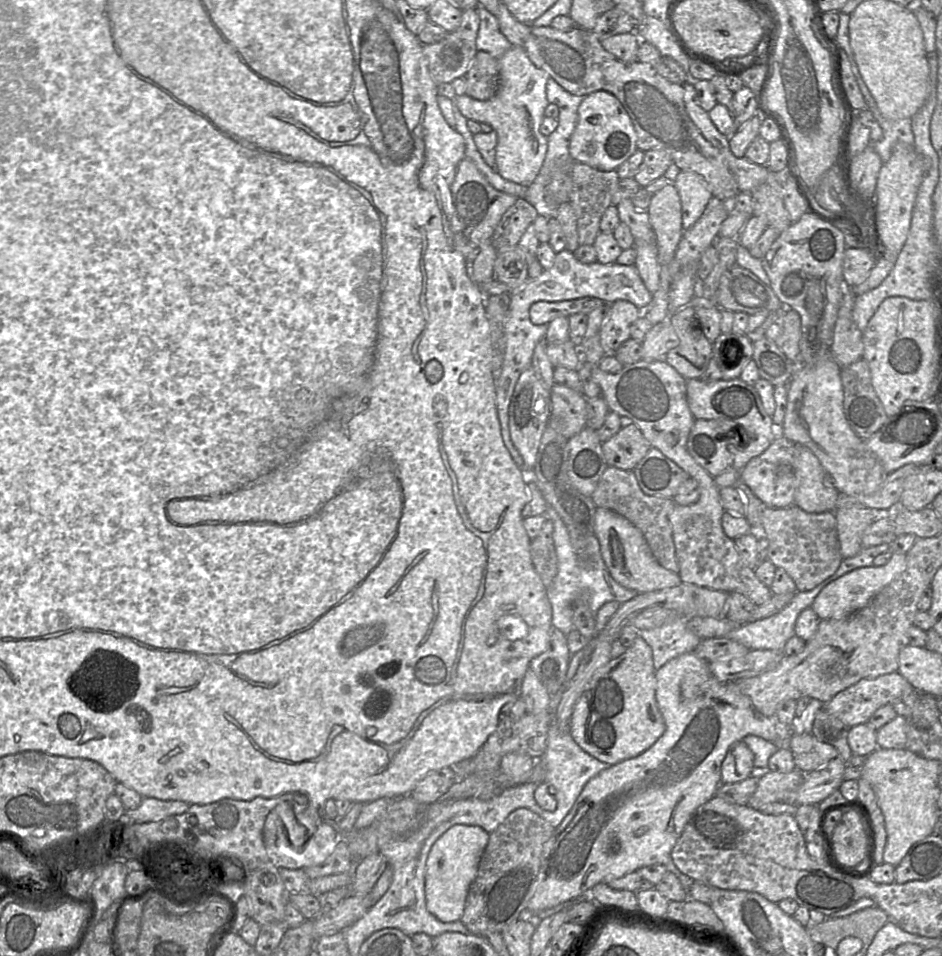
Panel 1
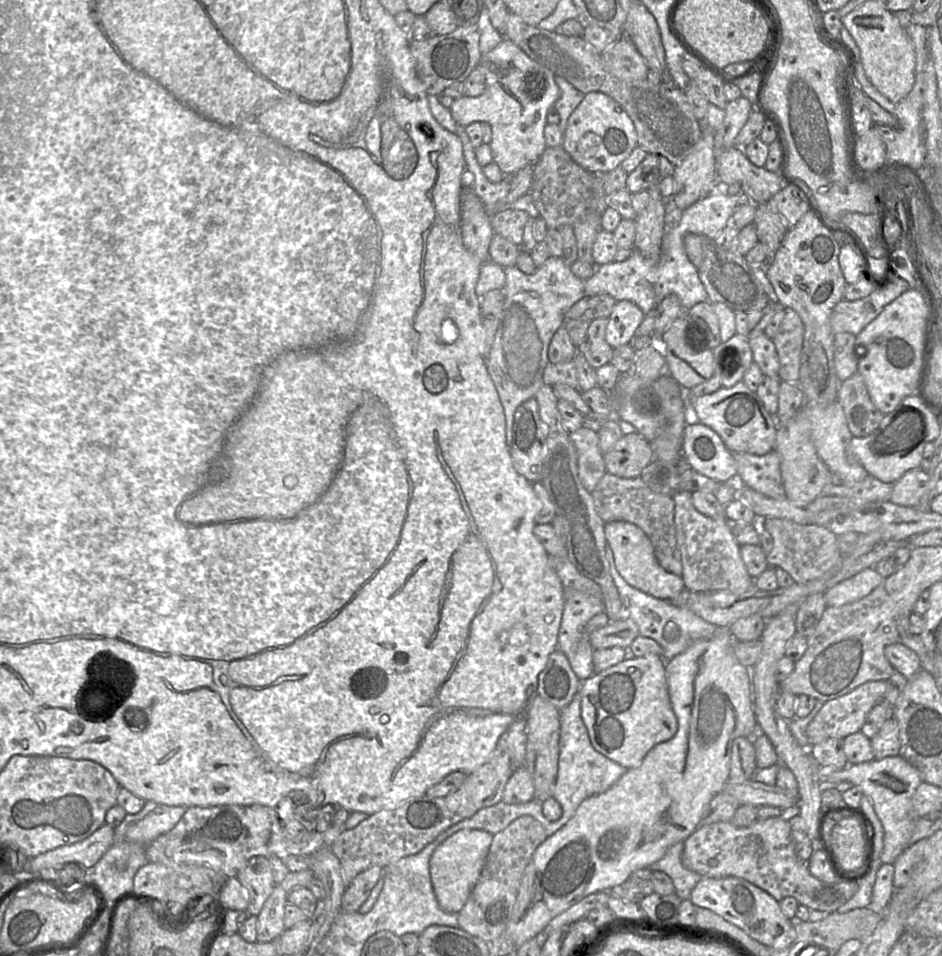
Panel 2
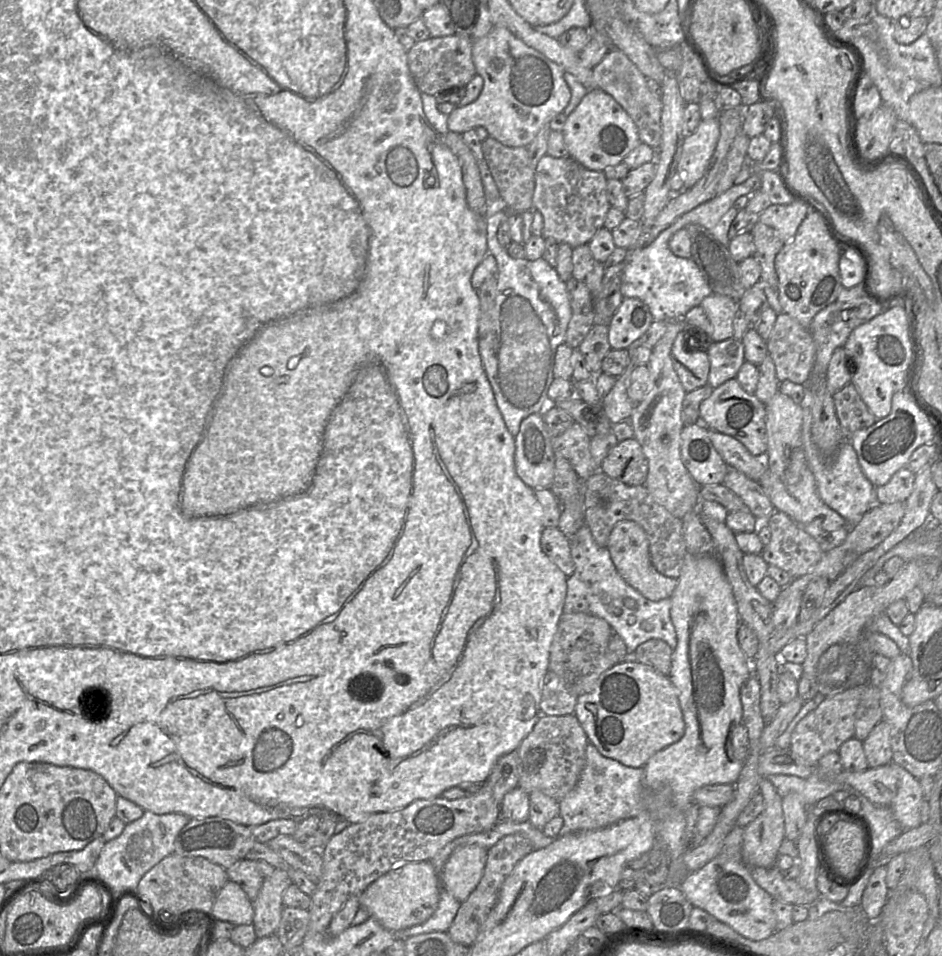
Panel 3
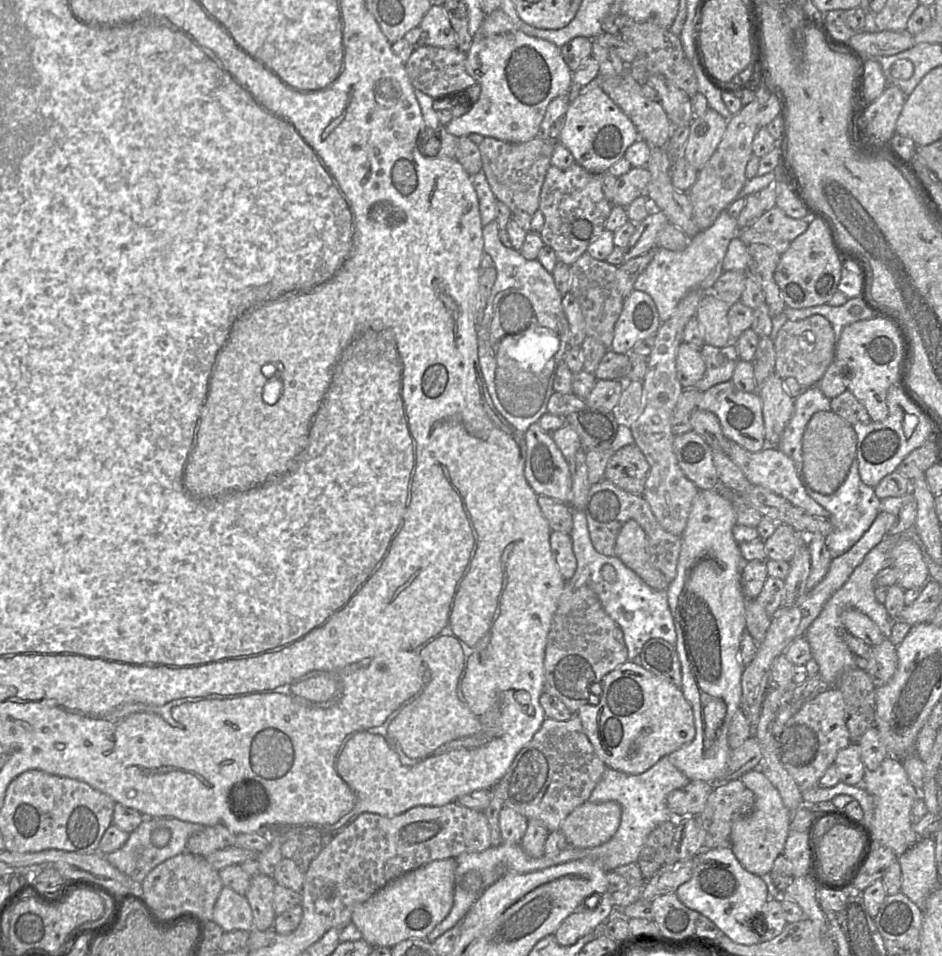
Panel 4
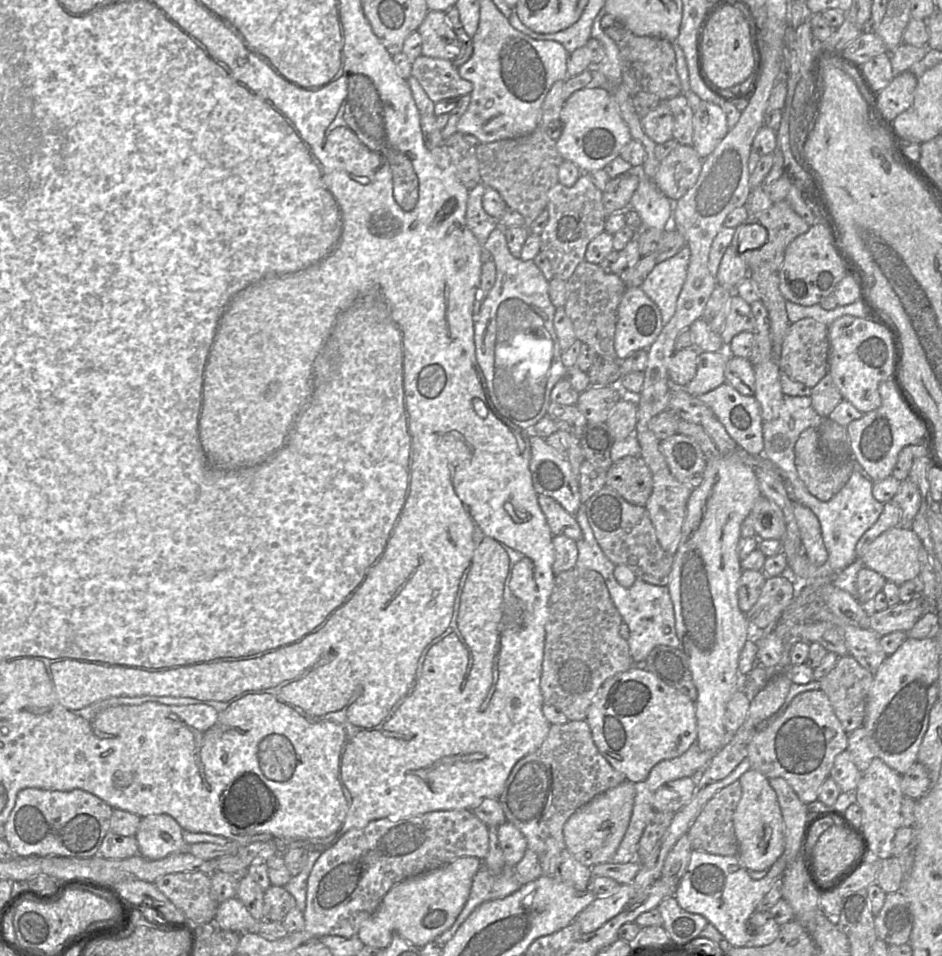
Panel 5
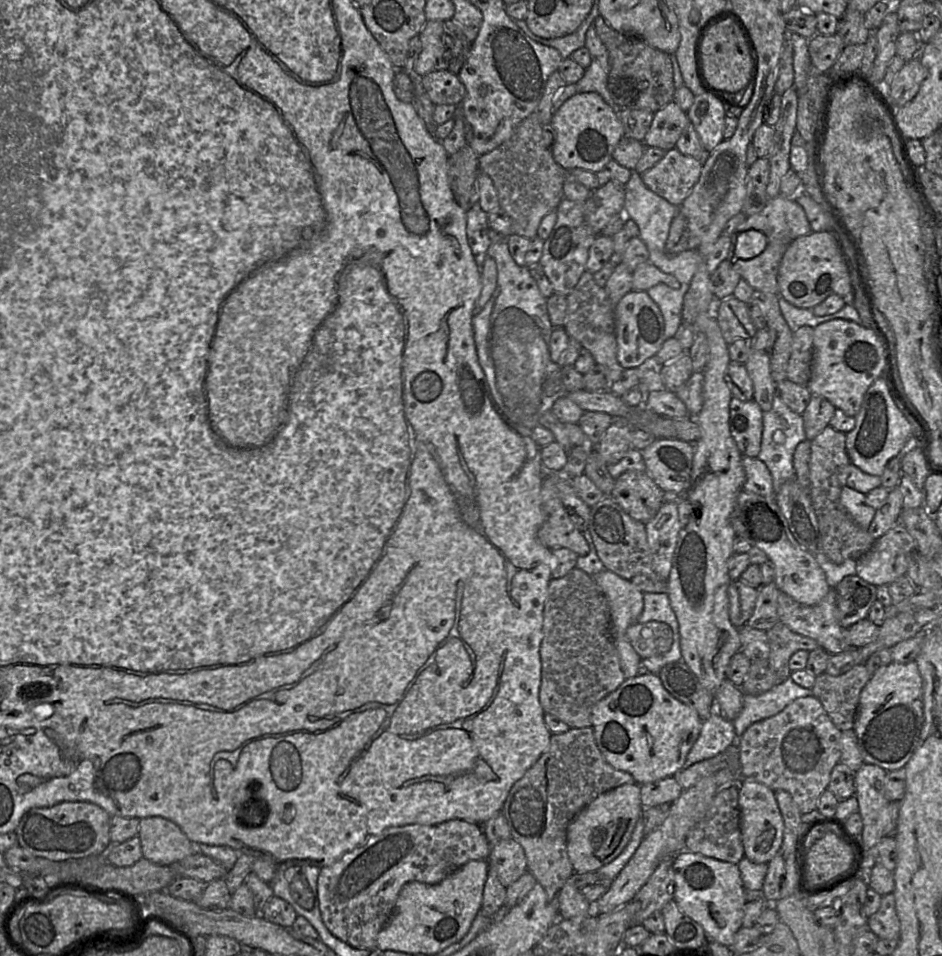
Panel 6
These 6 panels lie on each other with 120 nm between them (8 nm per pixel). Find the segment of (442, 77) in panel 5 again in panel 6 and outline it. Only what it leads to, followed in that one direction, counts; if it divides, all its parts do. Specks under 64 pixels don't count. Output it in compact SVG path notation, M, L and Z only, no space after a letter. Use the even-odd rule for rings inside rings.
M447 69L424 75L422 85L434 105L451 104L461 107L466 95L465 86L458 75Z

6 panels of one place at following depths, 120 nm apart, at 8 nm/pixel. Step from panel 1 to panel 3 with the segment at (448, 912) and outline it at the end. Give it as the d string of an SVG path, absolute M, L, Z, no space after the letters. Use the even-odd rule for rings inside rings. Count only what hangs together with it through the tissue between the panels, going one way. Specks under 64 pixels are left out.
M478 845L457 847L440 872L441 886L456 900L463 902L481 880L487 850Z

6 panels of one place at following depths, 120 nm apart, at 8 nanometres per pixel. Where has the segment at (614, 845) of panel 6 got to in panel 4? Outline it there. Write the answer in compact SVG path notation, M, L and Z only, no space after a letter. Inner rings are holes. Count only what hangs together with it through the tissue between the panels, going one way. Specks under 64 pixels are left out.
M587 801L563 820L560 830L574 847L597 847L614 836L620 825L621 812L620 804L615 801Z

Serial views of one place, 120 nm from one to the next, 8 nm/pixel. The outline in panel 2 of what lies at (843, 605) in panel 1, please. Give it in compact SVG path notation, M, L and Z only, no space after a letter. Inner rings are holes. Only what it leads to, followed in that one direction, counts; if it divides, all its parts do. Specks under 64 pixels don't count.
M865 568L854 576L829 587L824 592L826 605L839 607L864 598L884 579L873 568Z

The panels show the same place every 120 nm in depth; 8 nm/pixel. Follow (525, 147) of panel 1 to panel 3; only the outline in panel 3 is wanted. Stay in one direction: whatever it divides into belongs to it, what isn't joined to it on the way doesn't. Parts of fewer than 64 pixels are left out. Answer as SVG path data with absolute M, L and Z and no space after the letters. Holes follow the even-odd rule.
M494 26L484 37L474 39L472 59L476 73L483 78L483 88L478 98L465 106L456 106L448 116L448 129L463 134L476 127L484 127L489 136L509 147L527 147L539 130L561 113L568 104L571 92L564 80L564 70L539 51L526 45L510 30Z

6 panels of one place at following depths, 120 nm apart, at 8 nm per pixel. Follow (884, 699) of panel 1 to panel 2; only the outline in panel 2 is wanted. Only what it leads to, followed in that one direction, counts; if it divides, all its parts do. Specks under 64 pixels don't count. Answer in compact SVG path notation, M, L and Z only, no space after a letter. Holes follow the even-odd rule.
M888 680L868 681L843 696L824 702L806 728L809 746L829 738L844 739L846 736L860 731L870 710L884 699L888 683Z

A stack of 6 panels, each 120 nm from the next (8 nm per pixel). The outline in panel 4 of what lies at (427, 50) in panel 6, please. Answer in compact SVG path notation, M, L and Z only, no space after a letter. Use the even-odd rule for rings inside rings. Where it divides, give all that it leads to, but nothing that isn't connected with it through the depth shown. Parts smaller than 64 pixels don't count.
M433 3L419 27L426 33L426 45L446 49L458 48L457 35L442 4Z

